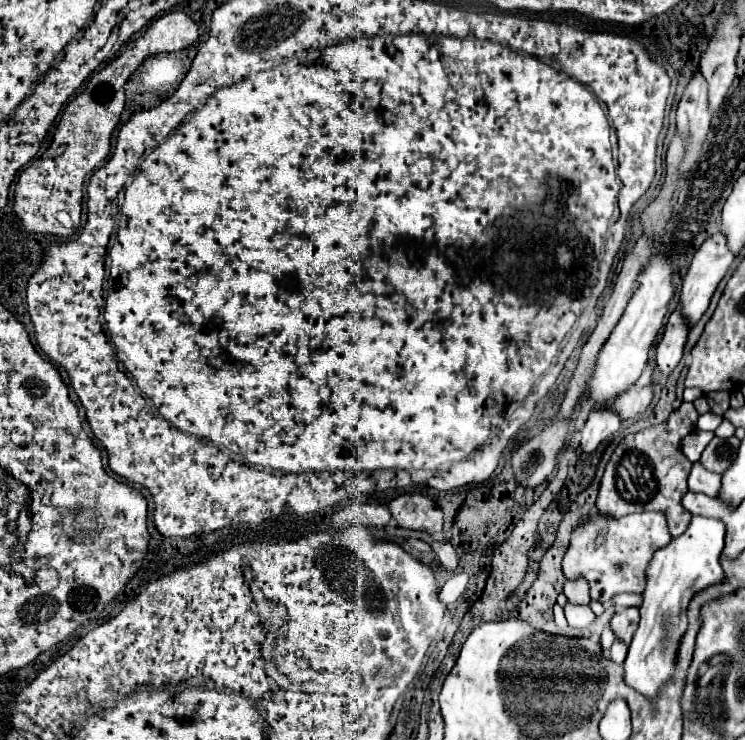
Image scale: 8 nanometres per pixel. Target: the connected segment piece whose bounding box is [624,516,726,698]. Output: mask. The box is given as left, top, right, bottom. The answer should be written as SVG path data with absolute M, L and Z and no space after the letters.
M692 516L688 530L678 536L672 538L668 546L660 548L654 554L654 560L650 560L650 568L646 570L646 590L644 590L644 600L640 606L640 626L632 638L628 656L624 660L624 680L628 686L632 686L634 690L638 690L640 694L648 696L648 698L656 698L660 688L670 680L670 676L674 674L674 662L676 662L676 650L680 646L680 640L686 632L688 620L686 620L686 608L688 602L692 600L692 596L700 590L704 590L710 584L718 584L724 580L722 574L722 566L718 562L722 548L724 548L724 524L720 520L714 518L704 518L704 516Z

